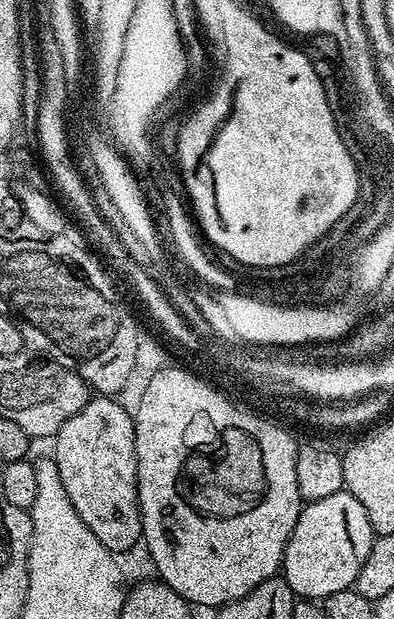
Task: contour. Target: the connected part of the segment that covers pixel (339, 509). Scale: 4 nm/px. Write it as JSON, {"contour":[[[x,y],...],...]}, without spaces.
{"contour":[[[343,488],[332,496],[324,496],[324,500],[303,505],[282,557],[281,573],[299,599],[324,600],[332,592],[353,587],[372,552],[375,537],[364,504]]]}

